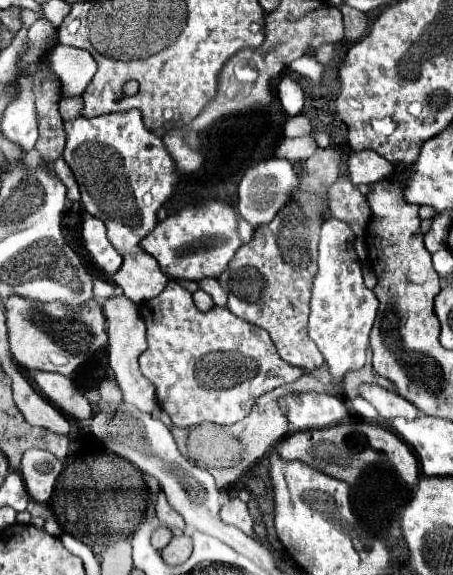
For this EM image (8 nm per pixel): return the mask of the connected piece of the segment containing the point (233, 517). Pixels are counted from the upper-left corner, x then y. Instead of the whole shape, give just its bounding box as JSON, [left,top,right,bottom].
[220,498,252,534]

